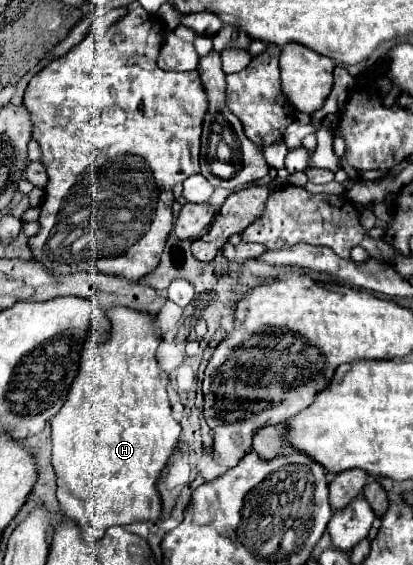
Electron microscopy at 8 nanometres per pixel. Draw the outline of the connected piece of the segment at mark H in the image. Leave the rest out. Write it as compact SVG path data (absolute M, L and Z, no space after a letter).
M112 307L112 309L108 309L106 315L112 321L112 339L106 341L106 343L98 343L94 339L86 343L86 351L82 355L82 365L80 365L80 371L78 371L78 377L72 383L72 389L68 393L66 403L62 405L62 411L52 419L52 467L54 467L54 473L56 473L56 485L58 485L56 497L58 497L58 503L62 507L64 517L78 525L78 529L82 531L82 539L86 539L86 541L102 539L106 529L114 527L114 525L126 527L130 523L140 523L140 521L156 523L160 519L160 515L162 515L162 499L160 499L156 483L158 483L160 473L166 469L168 459L172 457L174 449L178 447L178 439L180 439L180 425L172 417L170 399L168 399L168 391L166 391L170 379L160 369L160 365L156 361L156 347L158 347L160 339L156 335L156 329L154 329L154 323L152 323L150 315L144 315L144 313L126 309L126 307Z

